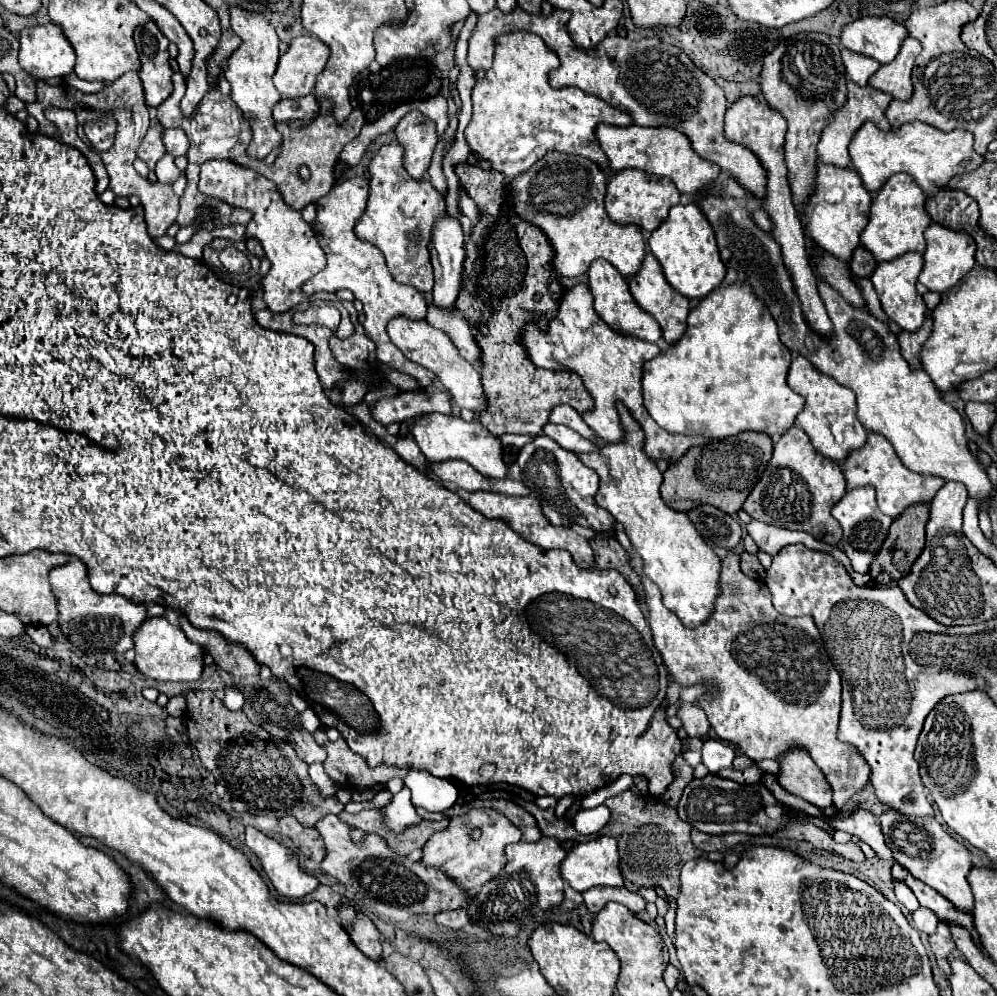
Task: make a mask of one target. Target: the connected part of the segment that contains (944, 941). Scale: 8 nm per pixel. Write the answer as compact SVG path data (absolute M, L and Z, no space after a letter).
M939 922L939 924L937 924L935 934L929 936L929 944L931 944L931 948L933 948L933 954L935 954L935 958L937 958L939 968L945 972L947 978L951 978L953 974L951 974L951 966L949 966L949 960L947 960L947 958L949 958L951 952L957 950L957 946L955 946L953 934L951 934L951 930L949 930L949 926L947 926L945 922Z

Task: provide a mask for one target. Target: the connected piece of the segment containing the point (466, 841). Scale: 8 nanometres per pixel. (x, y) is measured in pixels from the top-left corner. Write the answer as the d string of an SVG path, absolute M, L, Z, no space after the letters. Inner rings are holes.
M487 810L487 820L481 820L479 812L469 812L465 816L451 818L447 830L433 834L425 842L425 846L421 848L423 850L421 864L445 872L459 888L475 892L479 890L479 886L495 878L497 872L501 872L501 866L505 866L505 854L503 854L505 846L515 844L519 840L521 840L521 830L517 830L517 826L513 826L503 814L495 810ZM477 826L481 828L481 838L471 840L469 832Z

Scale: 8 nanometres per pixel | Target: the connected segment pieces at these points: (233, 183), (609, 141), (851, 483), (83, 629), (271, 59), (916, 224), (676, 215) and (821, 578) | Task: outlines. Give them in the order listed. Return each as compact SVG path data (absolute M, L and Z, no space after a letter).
M209 160L201 164L201 180L199 180L199 192L213 196L221 202L227 202L233 208L243 208L253 214L249 224L245 226L245 240L255 238L261 242L267 260L271 262L271 268L267 276L263 278L263 290L265 290L265 302L271 312L285 312L301 304L303 300L326 299L338 300L335 293L320 292L311 296L301 294L301 284L321 272L325 268L325 252L321 250L311 224L307 224L301 216L301 212L295 212L289 208L289 204L283 202L281 192L277 186L269 180L265 180L261 174L239 166L237 162L229 160Z
M599 124L595 130L595 136L599 140L601 150L607 156L609 170L619 172L625 168L639 168L655 176L665 176L673 180L679 192L683 194L695 194L705 188L711 188L711 182L721 172L721 168L717 168L713 162L699 158L691 150L689 138L685 138L685 134L673 128L643 128L637 124L631 124L631 126Z
M867 432L867 442L863 448L853 450L845 462L845 480L847 480L847 490L853 488L863 488L863 486L873 486L877 490L877 502L881 506L881 512L897 518L907 506L917 504L917 502L929 502L937 490L945 484L945 478L941 476L925 476L925 474L917 474L913 470L909 470L895 454L893 446L889 440L885 440L885 436L877 434L877 432Z
M73 556L69 558L69 562L49 572L49 584L57 600L59 630L75 648L79 648L83 654L125 652L133 648L133 630L137 630L137 626L147 618L143 604L135 604L119 594L101 596L91 590L87 582L85 564Z
M231 8L229 16L231 16L233 32L241 38L241 46L227 60L223 76L231 84L233 102L243 110L245 118L251 122L251 128L253 128L253 140L249 144L247 154L251 158L263 160L281 142L281 134L275 130L275 122L271 116L271 108L281 100L281 94L275 90L273 80L271 80L277 68L277 60L279 60L279 38L271 22L259 12Z
M905 172L893 174L881 190L875 192L871 210L869 210L869 224L861 232L861 244L881 262L881 260L893 260L905 252L923 252L925 250L925 238L923 230L931 224L929 214L925 212L925 194L923 190L913 182L913 178Z
M695 204L673 206L667 220L651 234L649 248L657 256L667 282L687 298L707 296L725 278L725 264L719 258L713 228Z
M791 544L777 556L765 574L765 584L773 594L773 606L783 616L811 616L819 630L825 630L825 622L833 618L833 606L837 602L865 602L871 586L855 586L849 572L827 552L811 550L803 544Z

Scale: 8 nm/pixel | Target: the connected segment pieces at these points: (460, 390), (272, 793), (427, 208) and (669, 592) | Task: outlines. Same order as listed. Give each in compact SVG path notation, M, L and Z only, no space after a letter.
M395 316L387 324L387 334L389 334L391 342L405 354L407 360L431 370L443 382L443 386L451 394L451 400L459 408L469 408L475 414L485 410L485 394L483 394L479 370L475 366L471 366L465 358L461 358L461 354L455 350L453 342L451 342L451 338L443 330L431 326L425 318L411 320L405 316Z
M187 692L187 738L197 748L203 766L225 786L233 800L245 804L249 814L283 818L293 816L303 826L313 826L325 814L339 814L343 804L331 796L321 798L315 784L309 780L307 764L295 754L289 742L271 736L261 726L253 724L243 712L229 712L215 692Z
M393 142L381 146L369 164L369 200L363 216L355 224L361 240L375 244L387 260L393 278L401 284L415 286L419 292L433 290L433 266L429 262L427 244L433 238L437 218L445 216L445 196L439 194L429 180L415 180L401 164L403 148Z
M619 404L617 412L625 432L623 442L603 444L597 452L577 456L585 466L599 474L601 486L595 494L595 502L625 526L631 544L643 558L643 572L663 594L663 606L675 612L685 626L693 628L709 618L719 594L719 558L695 530L691 518L683 512L671 510L663 502L659 494L663 476L657 464L643 452L645 438L641 426L635 422L627 406Z

